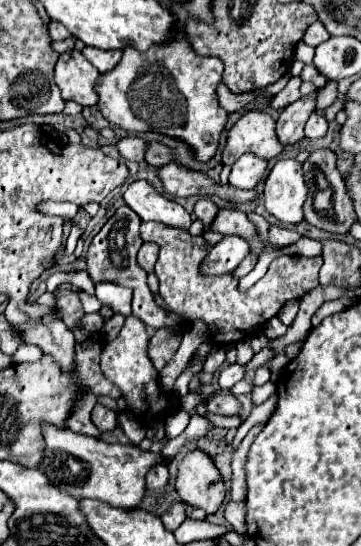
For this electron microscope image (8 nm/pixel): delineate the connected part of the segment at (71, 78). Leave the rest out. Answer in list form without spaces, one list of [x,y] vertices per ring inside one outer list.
[[[68,51],[62,53],[56,63],[56,85],[62,91],[62,97],[66,101],[76,101],[82,107],[92,107],[98,103],[96,93],[96,81],[100,77],[100,71],[80,53],[80,51]]]

